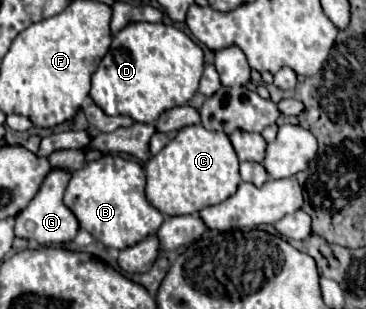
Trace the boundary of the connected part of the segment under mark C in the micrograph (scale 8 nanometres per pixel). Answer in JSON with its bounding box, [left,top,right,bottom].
[146,124,238,216]

